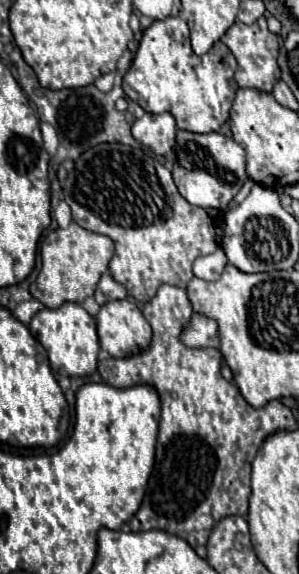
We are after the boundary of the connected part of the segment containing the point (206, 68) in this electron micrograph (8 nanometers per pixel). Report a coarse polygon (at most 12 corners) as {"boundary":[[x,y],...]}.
{"boundary":[[179,16],[143,32],[123,90],[177,128],[219,132],[239,88],[223,42]]}

